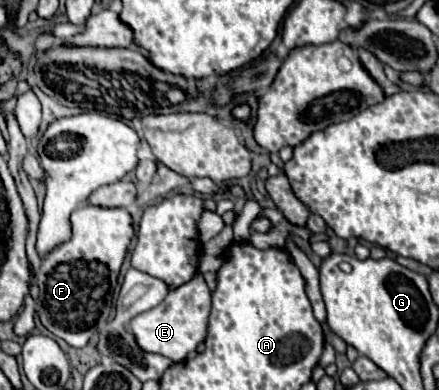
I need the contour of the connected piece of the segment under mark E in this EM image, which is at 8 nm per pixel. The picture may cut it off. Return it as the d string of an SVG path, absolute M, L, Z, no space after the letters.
M198 273L190 283L178 287L178 291L170 291L158 307L132 317L128 329L142 351L158 353L178 363L190 351L194 351L200 341L206 339L208 313L210 313L210 291Z

